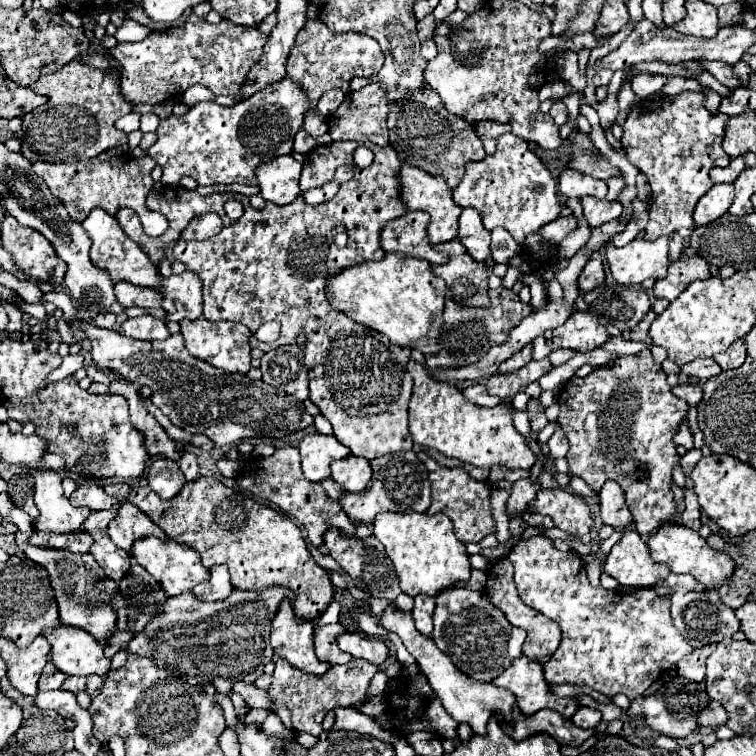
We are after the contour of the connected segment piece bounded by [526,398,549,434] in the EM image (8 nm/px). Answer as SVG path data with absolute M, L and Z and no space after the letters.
M531 398L527 404L526 412L529 412L529 418L531 418L531 428L533 428L533 434L537 434L541 428L545 427L545 424L549 422L545 416L545 410L540 405L538 398Z

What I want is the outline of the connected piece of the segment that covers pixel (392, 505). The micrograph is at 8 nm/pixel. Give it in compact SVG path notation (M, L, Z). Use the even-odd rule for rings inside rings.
M415 452L381 456L371 462L371 468L373 468L373 478L369 486L357 494L343 492L339 500L353 524L373 524L373 518L385 510L397 512L397 514L407 514L407 512L423 514L429 508L431 504L431 490L429 490L429 478L427 478L429 474L425 470L425 464L421 464Z

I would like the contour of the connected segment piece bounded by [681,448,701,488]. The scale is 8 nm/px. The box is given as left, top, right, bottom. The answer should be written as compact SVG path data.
M693 448L693 450L687 450L687 454L681 458L681 466L683 466L683 472L685 472L685 478L687 478L687 486L693 488L693 482L691 482L691 472L695 468L695 464L701 460L701 450Z

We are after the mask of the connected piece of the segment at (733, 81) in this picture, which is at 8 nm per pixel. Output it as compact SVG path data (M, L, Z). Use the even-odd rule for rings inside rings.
M699 62L705 70L709 70L721 84L729 86L729 88L739 88L743 86L743 82L735 76L733 72L733 66L725 64L725 62Z

